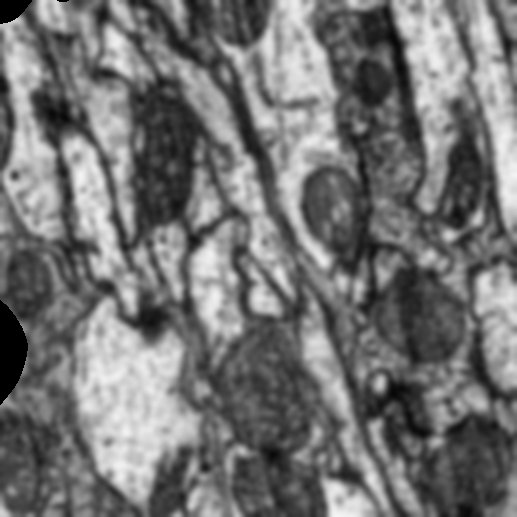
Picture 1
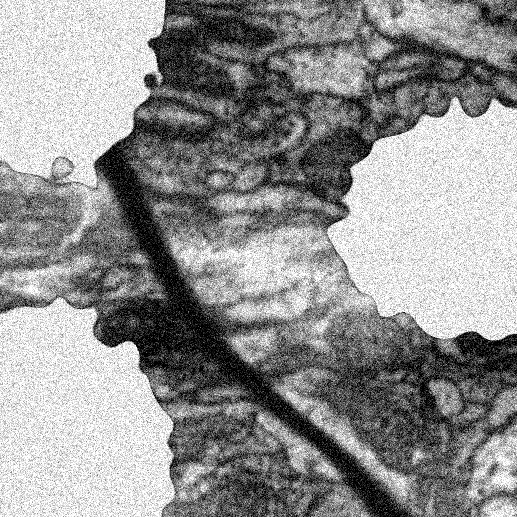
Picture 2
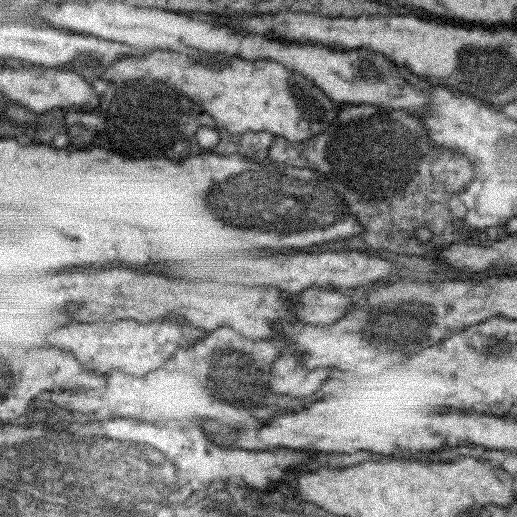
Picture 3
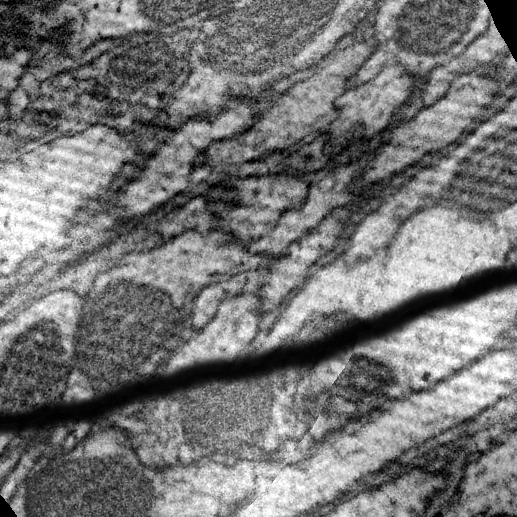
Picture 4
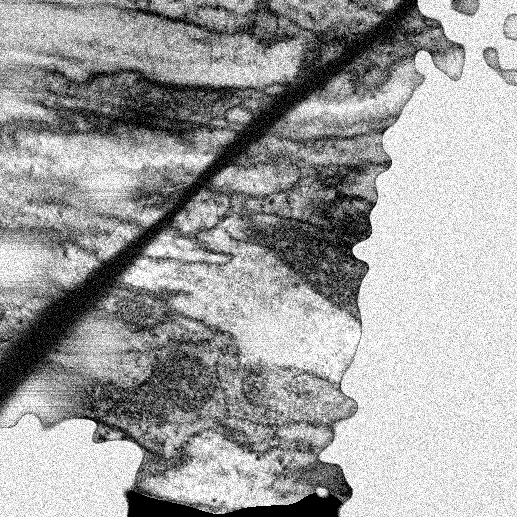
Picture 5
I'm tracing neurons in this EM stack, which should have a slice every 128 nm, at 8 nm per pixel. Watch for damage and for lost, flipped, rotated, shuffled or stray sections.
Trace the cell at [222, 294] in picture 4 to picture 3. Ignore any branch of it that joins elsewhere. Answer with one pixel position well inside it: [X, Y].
[321, 306]

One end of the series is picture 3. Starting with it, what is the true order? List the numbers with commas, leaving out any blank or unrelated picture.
3, 4, 1, 2, 5

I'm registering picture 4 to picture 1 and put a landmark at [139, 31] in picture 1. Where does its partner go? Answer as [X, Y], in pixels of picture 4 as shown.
[428, 90]

